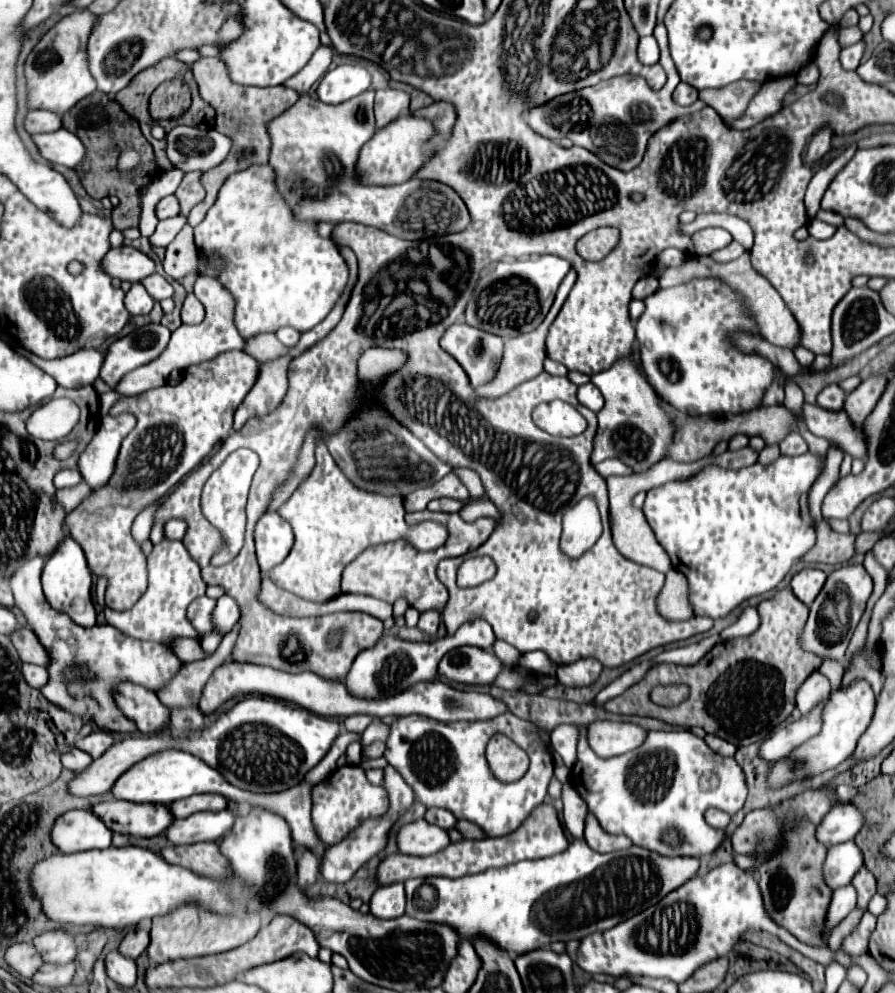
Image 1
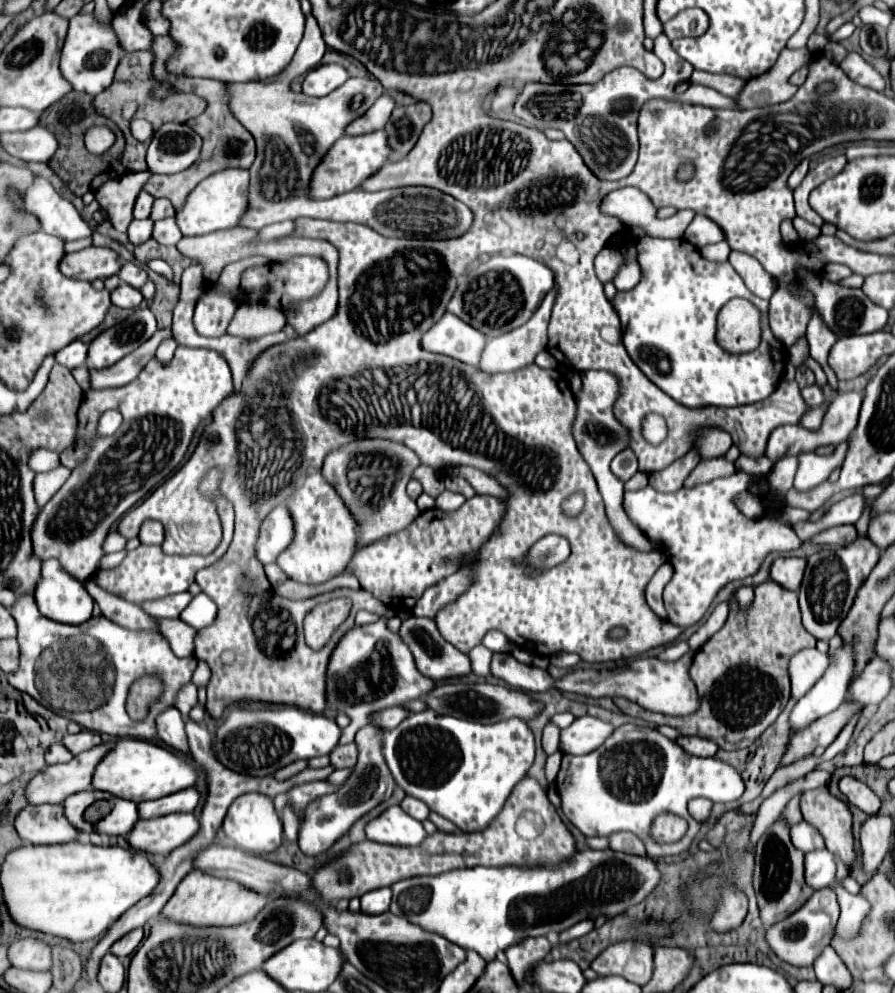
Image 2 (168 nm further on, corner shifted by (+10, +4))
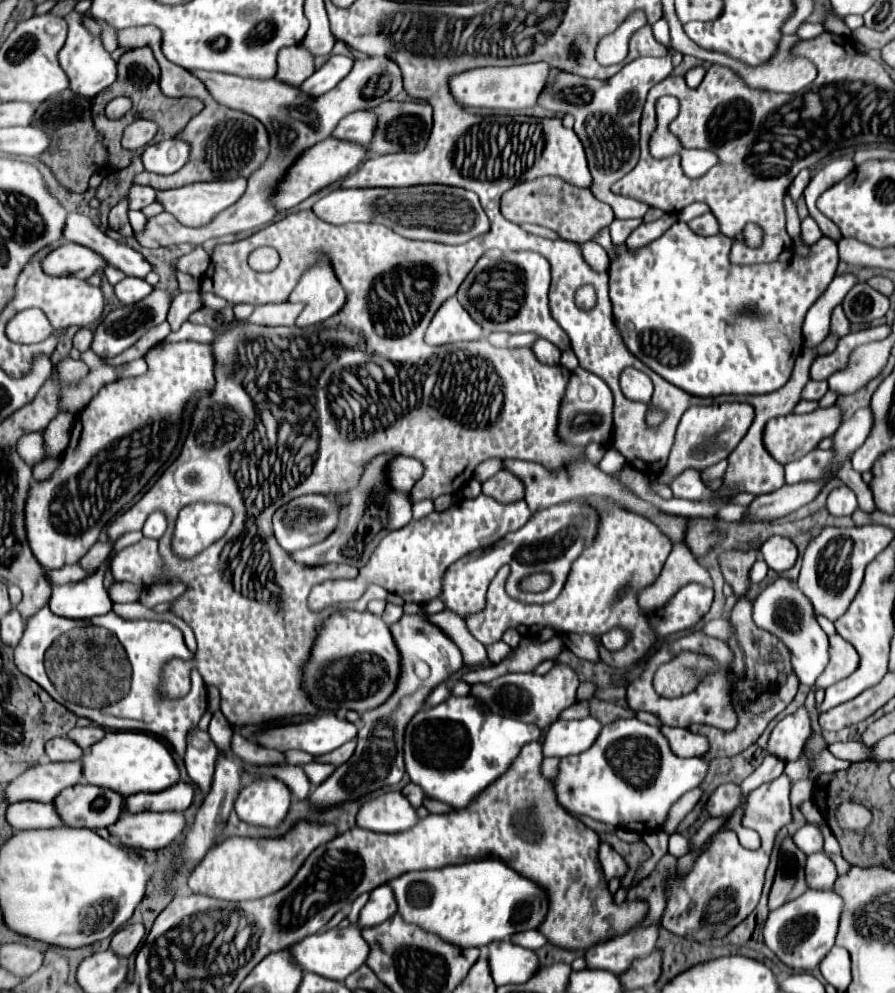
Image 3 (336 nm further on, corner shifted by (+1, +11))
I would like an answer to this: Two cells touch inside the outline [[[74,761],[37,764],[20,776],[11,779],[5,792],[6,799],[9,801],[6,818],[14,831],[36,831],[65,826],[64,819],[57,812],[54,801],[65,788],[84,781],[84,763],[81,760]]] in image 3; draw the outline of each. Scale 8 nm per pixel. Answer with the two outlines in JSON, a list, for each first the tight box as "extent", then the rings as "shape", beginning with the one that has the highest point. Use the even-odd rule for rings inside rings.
[{"extent":[6,762,84,803],"shape":[[[47,762],[29,768],[20,776],[11,779],[6,789],[9,803],[37,801],[54,803],[56,796],[84,781],[84,763]]]},{"extent":[6,801,65,831],"shape":[[[37,801],[9,803],[6,818],[14,831],[36,831],[65,826],[64,819],[57,812],[54,803]]]}]

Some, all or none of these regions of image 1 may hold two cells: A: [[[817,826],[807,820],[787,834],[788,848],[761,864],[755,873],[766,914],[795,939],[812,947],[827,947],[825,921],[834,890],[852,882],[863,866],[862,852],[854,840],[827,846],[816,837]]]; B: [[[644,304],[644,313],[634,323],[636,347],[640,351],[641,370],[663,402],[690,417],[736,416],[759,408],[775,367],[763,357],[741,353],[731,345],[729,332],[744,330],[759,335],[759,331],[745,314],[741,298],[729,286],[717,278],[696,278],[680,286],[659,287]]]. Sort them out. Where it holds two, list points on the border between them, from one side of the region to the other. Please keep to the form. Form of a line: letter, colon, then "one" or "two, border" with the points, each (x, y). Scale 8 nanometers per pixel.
A: two, border (828, 847), (823, 860), (822, 873), (825, 882), (834, 889)
B: one

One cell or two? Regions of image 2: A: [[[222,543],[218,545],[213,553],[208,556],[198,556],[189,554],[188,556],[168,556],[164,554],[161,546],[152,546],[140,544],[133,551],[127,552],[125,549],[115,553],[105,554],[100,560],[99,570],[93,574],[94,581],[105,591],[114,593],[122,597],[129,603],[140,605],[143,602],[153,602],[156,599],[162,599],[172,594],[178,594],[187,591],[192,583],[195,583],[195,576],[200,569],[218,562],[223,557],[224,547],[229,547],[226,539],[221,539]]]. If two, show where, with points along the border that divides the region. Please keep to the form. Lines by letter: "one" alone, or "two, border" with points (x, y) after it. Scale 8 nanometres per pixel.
A: two, border (128, 552), (116, 566), (99, 569)

